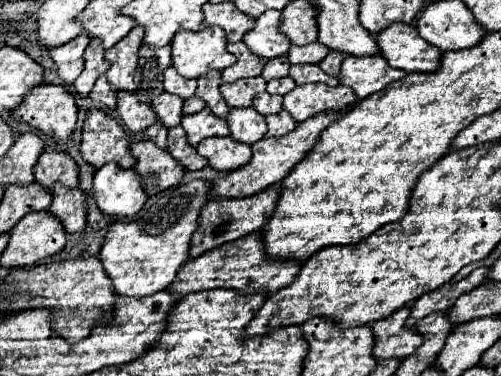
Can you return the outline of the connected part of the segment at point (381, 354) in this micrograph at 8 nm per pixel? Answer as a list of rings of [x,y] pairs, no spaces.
[[[400,307],[386,319],[378,319],[372,323],[372,331],[376,335],[374,355],[378,359],[388,357],[408,357],[422,345],[422,335],[416,327],[408,327],[406,321],[410,317],[410,307]]]

